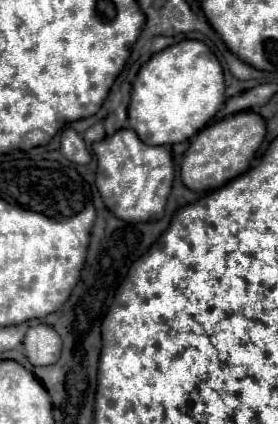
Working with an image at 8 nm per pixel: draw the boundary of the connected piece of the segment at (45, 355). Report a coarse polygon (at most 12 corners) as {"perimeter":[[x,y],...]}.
{"perimeter":[[32,325],[24,351],[32,365],[54,365],[62,341],[50,325]]}

